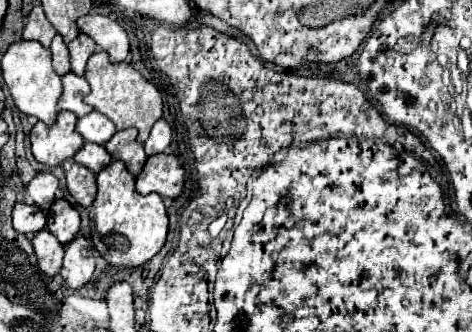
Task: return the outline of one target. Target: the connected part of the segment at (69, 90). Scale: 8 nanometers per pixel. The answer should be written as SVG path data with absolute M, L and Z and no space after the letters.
M68 72L62 76L62 84L64 84L64 92L60 96L60 102L58 102L58 108L60 110L70 110L74 112L78 118L90 114L94 108L88 106L84 102L86 94L90 92L90 86L86 82L86 78L82 76L76 76L74 72Z

